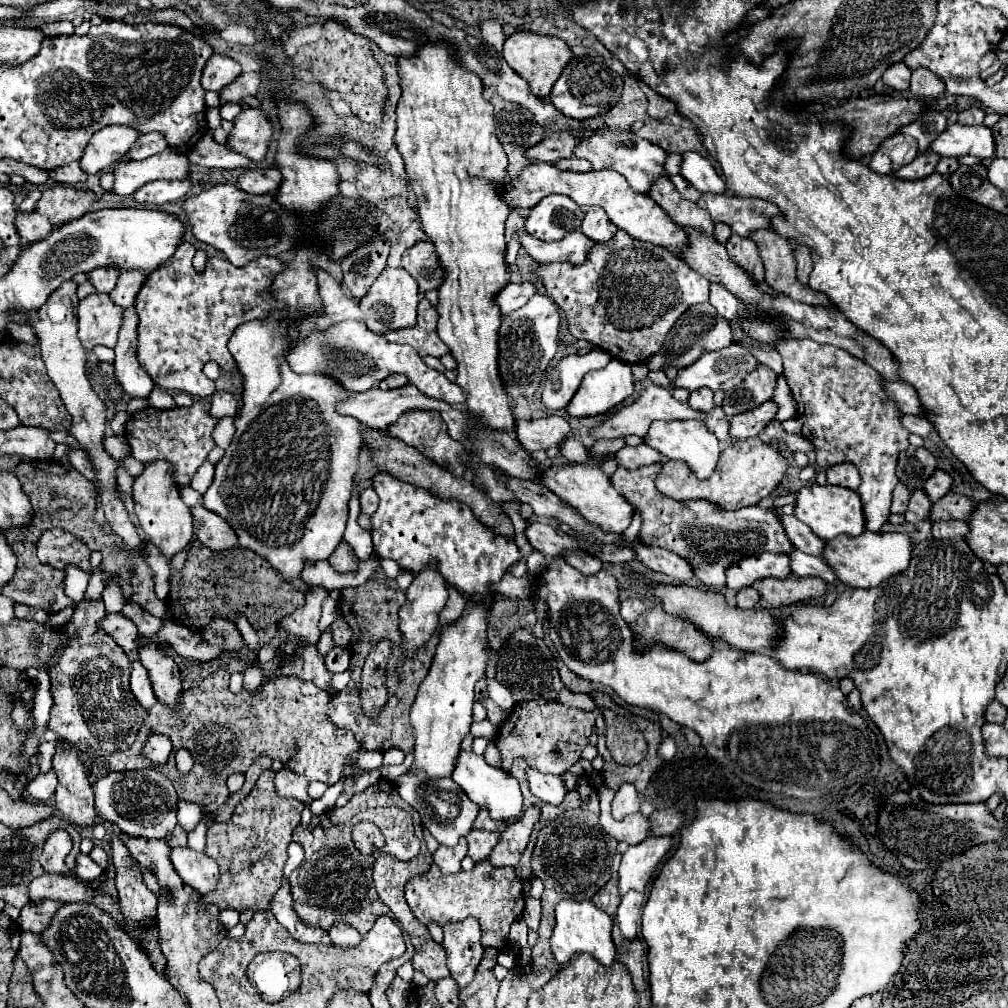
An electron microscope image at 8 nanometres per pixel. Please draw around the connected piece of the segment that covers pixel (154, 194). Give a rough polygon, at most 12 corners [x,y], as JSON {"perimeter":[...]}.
{"perimeter":[[158,180],[142,186],[140,204],[178,202],[192,188],[186,180]]}

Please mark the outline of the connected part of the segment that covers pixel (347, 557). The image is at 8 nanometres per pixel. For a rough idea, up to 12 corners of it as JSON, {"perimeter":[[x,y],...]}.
{"perimeter":[[340,542],[328,558],[338,572],[358,568],[358,558],[348,546]]}

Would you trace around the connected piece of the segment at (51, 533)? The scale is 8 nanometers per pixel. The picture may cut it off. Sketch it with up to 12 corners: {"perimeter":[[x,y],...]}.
{"perimeter":[[48,530],[38,540],[38,560],[52,568],[66,562],[84,572],[90,550],[70,532]]}

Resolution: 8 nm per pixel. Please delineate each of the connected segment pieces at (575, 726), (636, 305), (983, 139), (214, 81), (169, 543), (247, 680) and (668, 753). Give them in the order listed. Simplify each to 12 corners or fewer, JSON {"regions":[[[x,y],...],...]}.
{"regions":[[[518,702],[500,726],[502,768],[542,774],[580,760],[596,712]],[[618,230],[536,264],[570,334],[628,364],[708,300],[682,258]],[[948,126],[928,148],[942,158],[994,156],[986,126]],[[212,54],[202,88],[220,92],[240,72],[232,58]],[[170,464],[134,480],[140,528],[172,558],[192,540],[190,508]],[[246,668],[244,688],[258,690],[264,682],[264,672],[258,668]],[[666,736],[658,746],[662,760],[672,760],[676,754],[674,738]]]}

